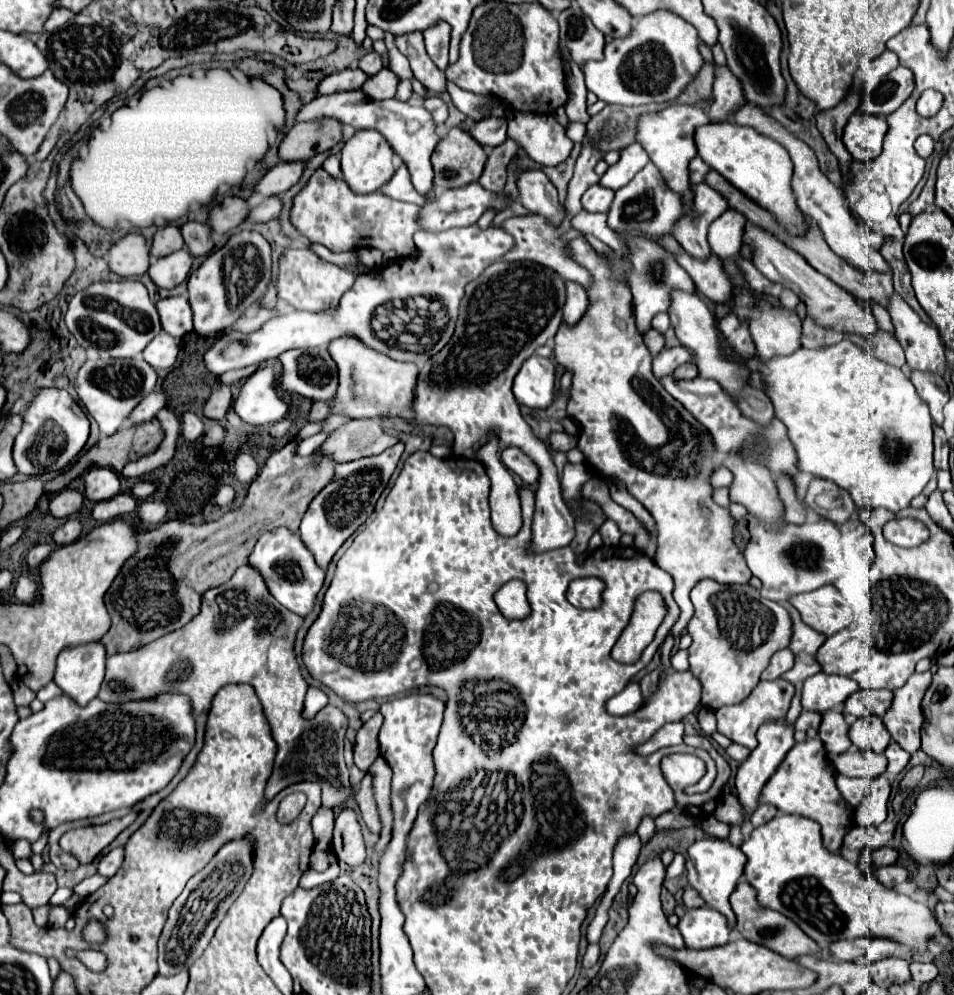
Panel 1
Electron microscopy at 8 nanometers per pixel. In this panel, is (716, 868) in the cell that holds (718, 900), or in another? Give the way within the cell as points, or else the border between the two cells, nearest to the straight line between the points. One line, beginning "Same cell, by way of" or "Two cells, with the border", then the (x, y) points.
Same cell, by way of (722, 875)

